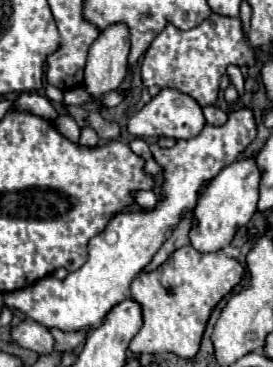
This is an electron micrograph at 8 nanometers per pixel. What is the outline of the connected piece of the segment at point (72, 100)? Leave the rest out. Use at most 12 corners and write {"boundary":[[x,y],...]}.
{"boundary":[[70,89],[64,93],[66,105],[90,103],[84,89]]}

